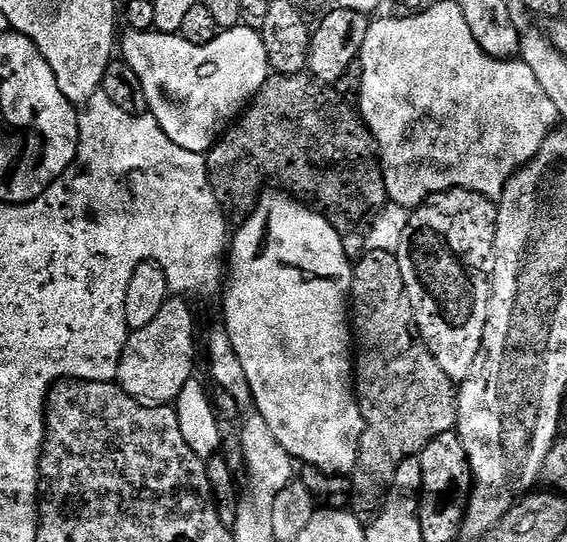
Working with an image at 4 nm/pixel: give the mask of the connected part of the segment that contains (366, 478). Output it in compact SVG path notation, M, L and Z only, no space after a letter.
M372 250L353 266L354 278L350 288L352 302L352 337L356 342L354 383L358 394L358 406L362 412L362 438L358 444L358 462L352 474L352 512L359 521L374 520L386 504L386 495L394 485L400 463L409 457L422 454L424 447L445 433L455 432L458 424L459 386L444 375L440 363L428 351L425 341L418 335L414 324L412 303L400 275L397 256L386 250Z

